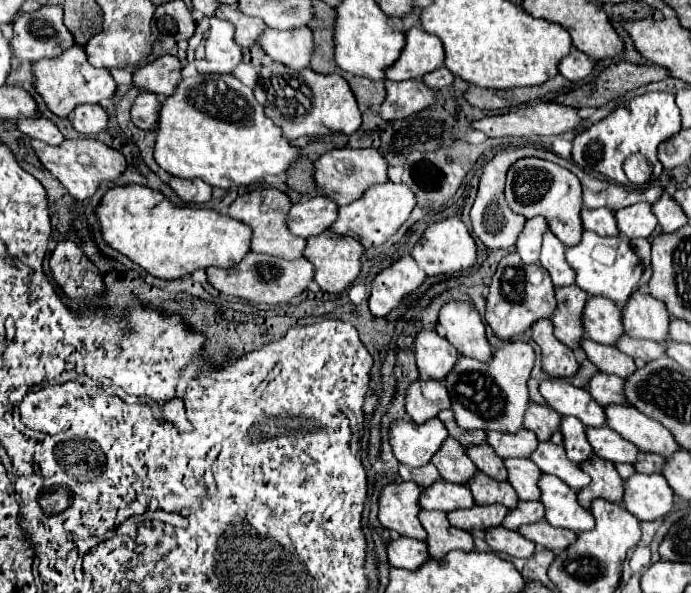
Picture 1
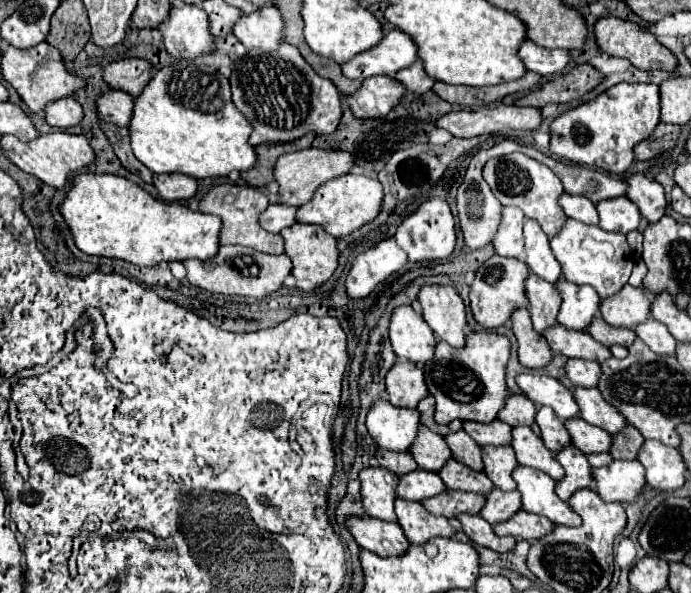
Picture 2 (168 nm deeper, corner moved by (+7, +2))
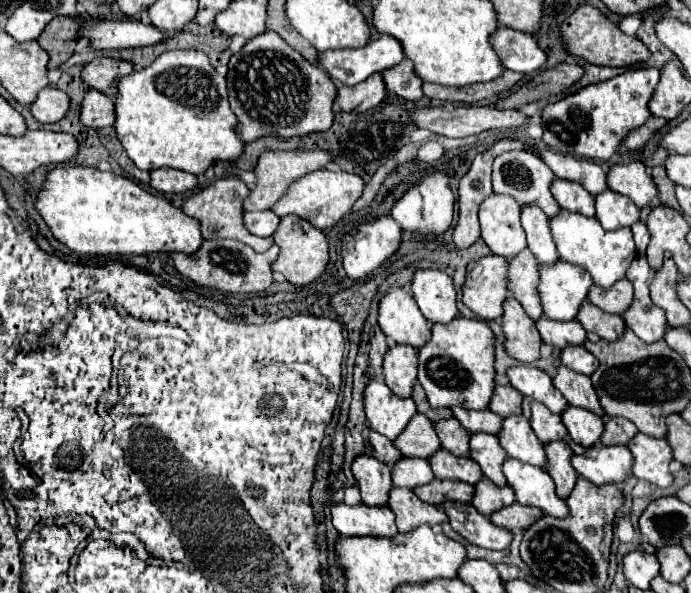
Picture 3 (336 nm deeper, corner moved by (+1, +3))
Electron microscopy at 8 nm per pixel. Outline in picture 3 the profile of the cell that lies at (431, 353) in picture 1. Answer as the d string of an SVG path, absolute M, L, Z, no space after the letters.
M390 288L378 302L378 326L382 332L398 344L410 344L416 350L430 340L430 324L422 316L416 300L404 288Z

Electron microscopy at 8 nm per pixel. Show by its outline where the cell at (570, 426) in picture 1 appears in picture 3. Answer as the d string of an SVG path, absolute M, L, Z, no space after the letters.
M532 402L530 426L532 426L534 434L538 436L538 440L544 444L548 444L552 440L562 440L568 434L560 416L554 412L548 412L548 408L544 408L544 404L540 404L540 402Z

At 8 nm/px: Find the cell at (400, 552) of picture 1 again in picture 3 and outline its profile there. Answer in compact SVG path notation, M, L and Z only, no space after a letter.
M332 504L332 524L342 536L396 536L396 524L388 506Z

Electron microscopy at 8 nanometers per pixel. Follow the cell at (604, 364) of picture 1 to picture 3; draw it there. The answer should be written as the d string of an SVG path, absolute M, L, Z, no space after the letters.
M542 316L540 320L536 320L536 328L544 344L558 346L558 348L578 346L586 340L586 330L580 326L578 320L560 322L560 320L550 320Z

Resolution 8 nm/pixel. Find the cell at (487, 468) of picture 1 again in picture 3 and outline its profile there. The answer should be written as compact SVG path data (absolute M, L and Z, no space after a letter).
M442 418L434 422L434 430L440 438L442 448L452 452L454 456L468 456L470 434L464 428L460 428L460 422L456 422L454 418Z

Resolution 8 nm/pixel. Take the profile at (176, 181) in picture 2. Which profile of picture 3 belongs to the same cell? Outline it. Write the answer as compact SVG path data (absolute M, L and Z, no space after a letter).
M158 168L152 172L150 186L158 192L170 192L170 194L184 194L190 192L196 186L196 176L184 170L174 168Z

